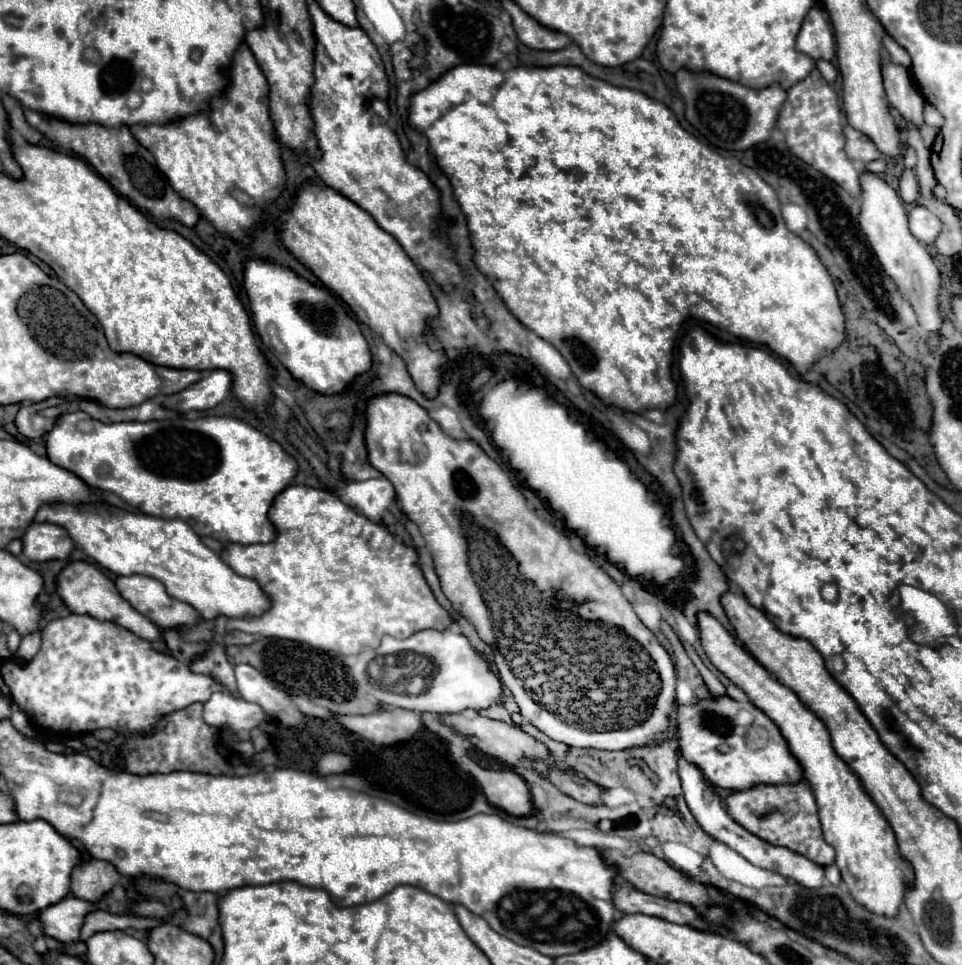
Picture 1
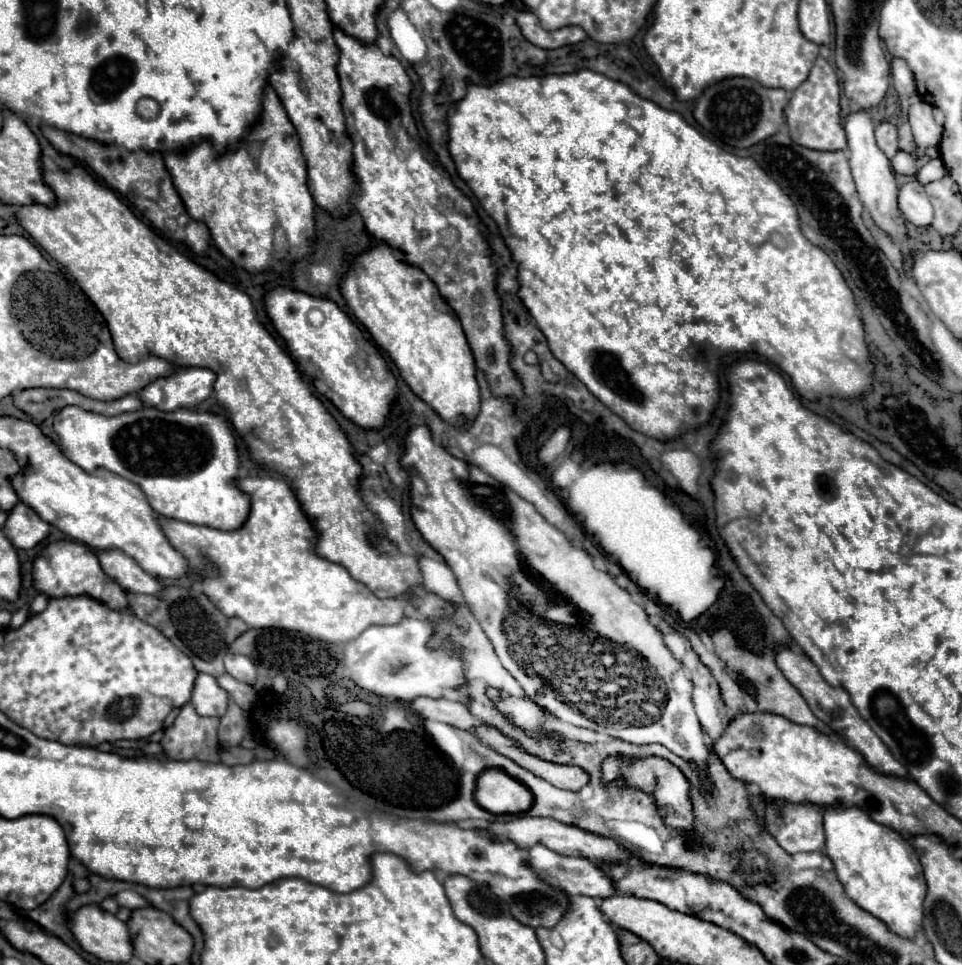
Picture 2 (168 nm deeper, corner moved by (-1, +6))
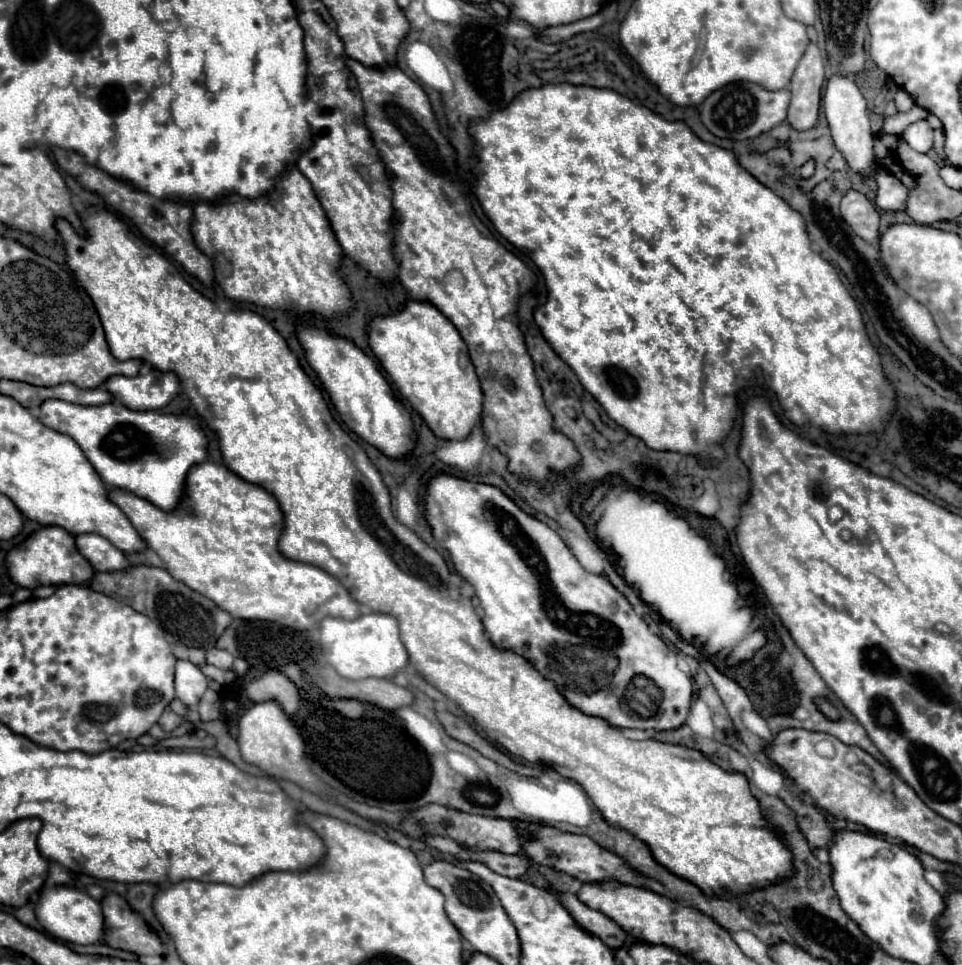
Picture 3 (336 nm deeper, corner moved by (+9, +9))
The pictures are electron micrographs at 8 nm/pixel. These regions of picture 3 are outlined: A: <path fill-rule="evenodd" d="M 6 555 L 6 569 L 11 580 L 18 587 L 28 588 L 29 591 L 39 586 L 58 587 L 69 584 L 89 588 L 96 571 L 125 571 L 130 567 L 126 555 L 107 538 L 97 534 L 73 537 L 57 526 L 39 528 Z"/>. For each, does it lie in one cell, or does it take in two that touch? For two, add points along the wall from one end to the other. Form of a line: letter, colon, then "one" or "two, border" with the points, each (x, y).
A: two, border (75, 537), (74, 541), (78, 551), (95, 571)

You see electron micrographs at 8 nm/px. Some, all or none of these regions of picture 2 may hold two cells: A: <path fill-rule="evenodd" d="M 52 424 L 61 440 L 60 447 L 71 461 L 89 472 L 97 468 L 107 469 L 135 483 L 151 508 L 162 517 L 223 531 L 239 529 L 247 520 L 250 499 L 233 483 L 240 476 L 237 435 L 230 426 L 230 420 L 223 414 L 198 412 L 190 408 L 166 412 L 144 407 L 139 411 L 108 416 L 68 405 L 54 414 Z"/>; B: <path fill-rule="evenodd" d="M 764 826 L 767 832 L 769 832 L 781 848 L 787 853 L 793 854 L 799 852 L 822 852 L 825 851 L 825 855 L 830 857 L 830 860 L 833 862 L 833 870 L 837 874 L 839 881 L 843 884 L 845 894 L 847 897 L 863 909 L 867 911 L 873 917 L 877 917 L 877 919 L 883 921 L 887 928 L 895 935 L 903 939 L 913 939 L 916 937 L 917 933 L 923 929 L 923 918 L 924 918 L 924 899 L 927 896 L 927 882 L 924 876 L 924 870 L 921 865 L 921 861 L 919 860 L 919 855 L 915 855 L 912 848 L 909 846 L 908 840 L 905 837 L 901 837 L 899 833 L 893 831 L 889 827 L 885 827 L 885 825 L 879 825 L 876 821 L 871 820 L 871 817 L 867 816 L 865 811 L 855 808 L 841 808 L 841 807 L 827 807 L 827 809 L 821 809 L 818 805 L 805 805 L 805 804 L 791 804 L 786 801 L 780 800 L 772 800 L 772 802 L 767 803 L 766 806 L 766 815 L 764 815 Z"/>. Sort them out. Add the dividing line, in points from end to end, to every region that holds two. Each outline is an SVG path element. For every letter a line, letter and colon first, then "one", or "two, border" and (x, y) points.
A: one
B: two, border (824, 810), (823, 830), (824, 850)

